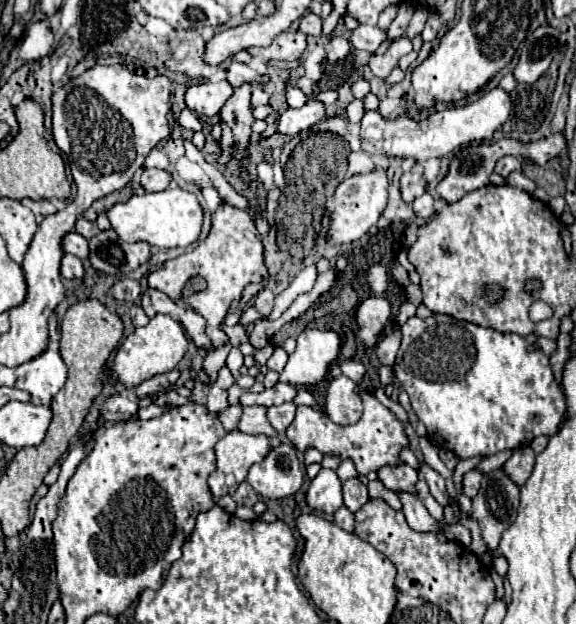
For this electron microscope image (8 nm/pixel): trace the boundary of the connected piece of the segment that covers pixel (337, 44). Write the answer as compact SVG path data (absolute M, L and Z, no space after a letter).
M334 37L328 43L327 59L330 62L342 60L350 53L350 41L344 37Z

